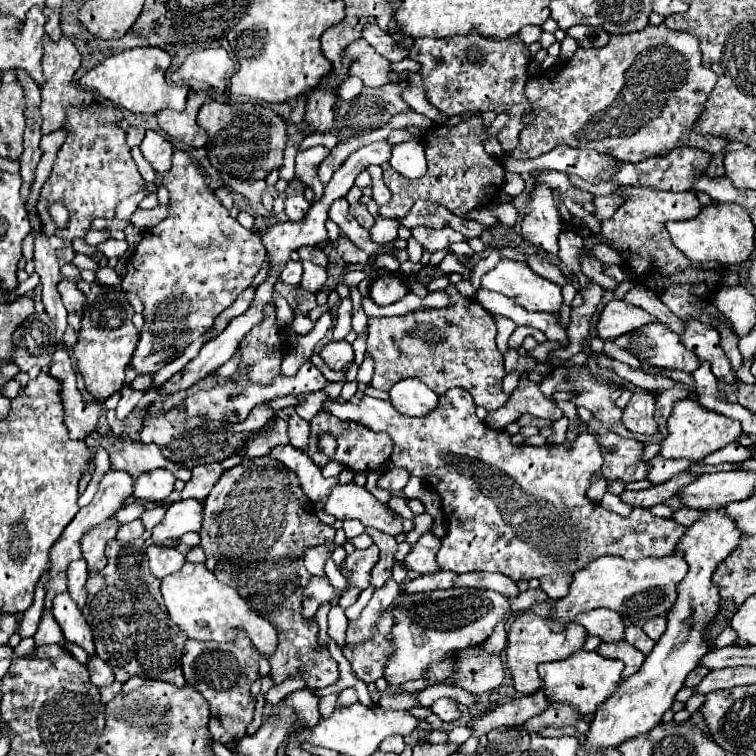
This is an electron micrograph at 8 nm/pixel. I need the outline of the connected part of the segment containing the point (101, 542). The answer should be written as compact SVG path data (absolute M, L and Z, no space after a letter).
M110 516L106 522L98 524L96 528L92 528L80 542L82 548L82 556L88 564L88 572L100 572L106 566L106 554L104 548L106 544L116 538L116 530L118 530L118 520L116 516Z

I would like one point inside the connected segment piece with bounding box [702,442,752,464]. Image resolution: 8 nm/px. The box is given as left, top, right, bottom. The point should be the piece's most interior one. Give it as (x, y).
(733, 452)

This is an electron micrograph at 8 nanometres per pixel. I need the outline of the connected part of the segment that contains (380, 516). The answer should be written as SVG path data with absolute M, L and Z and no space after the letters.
M338 484L324 510L334 514L338 520L360 520L364 526L378 528L390 536L398 536L404 532L402 520L392 512L388 504L382 504L370 494L366 488L356 484Z

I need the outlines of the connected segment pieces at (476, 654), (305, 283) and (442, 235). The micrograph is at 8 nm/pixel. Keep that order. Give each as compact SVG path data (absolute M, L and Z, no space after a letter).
M482 644L476 648L460 650L454 654L454 658L450 658L450 662L438 662L438 666L430 666L426 672L428 686L450 680L452 684L462 686L472 694L492 692L500 686L502 678L504 666L500 662L500 656L484 652Z
M304 262L304 274L302 274L302 282L300 286L306 288L308 292L320 292L324 288L326 282L326 270L322 266L316 266L312 262Z
M418 226L412 230L412 238L416 238L424 248L428 248L430 252L436 250L444 250L454 242L468 242L466 236L462 236L460 232L452 230L452 228L442 228L440 230L430 230L424 226Z

